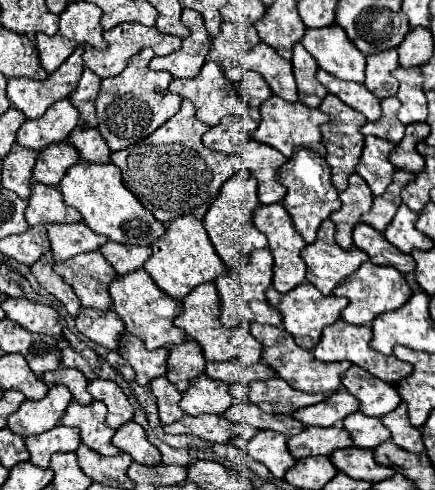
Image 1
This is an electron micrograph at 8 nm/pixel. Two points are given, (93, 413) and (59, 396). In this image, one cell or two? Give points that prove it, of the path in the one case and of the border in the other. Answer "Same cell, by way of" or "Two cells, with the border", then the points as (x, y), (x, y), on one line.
Two cells, with the border (59, 425), (60, 418), (62, 418), (64, 412), (68, 409), (68, 406), (73, 401)

